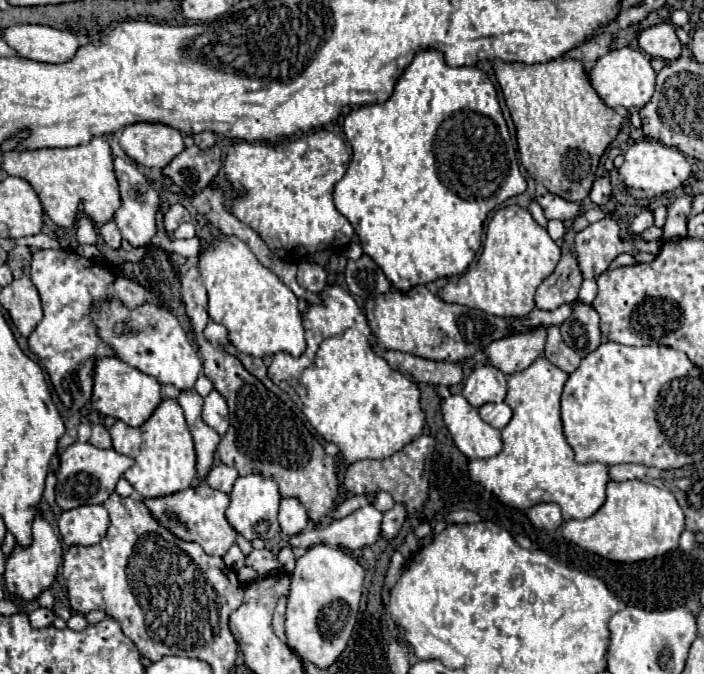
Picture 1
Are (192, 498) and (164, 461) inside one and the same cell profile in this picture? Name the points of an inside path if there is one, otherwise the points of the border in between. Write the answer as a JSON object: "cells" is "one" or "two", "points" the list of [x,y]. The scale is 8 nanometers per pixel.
{"cells":"two","points":[[141,499],[157,498],[158,496],[182,492],[182,490],[187,490],[195,483]]}

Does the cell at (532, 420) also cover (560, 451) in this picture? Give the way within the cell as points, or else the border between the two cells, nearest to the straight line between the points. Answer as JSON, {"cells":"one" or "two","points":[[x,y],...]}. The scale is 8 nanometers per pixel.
{"cells":"one","points":[[554,436]]}

